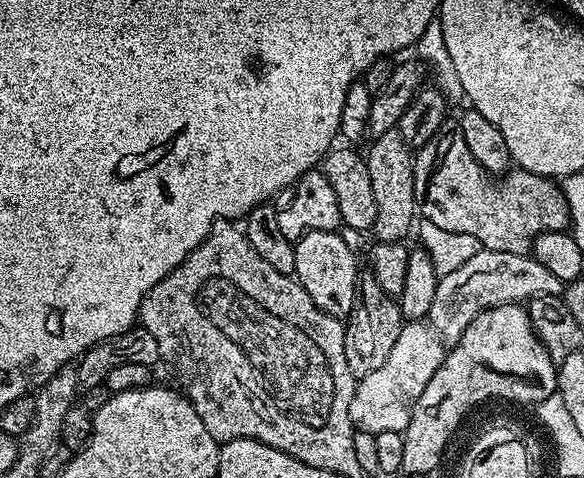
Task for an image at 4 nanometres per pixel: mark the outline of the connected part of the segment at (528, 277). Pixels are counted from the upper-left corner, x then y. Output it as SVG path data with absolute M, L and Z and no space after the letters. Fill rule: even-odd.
M481 250L459 266L458 270L440 277L426 320L441 341L451 346L458 342L458 338L462 338L466 326L470 326L478 314L503 304L523 305L540 295L559 296L565 287L565 281L555 277L531 254L523 256Z

